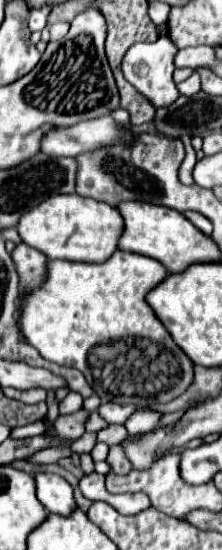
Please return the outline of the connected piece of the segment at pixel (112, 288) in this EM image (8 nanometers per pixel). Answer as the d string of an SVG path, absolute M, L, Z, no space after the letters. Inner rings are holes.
M118 250L118 254L102 264L50 260L46 284L40 290L34 290L34 294L28 294L26 302L22 302L18 316L20 332L46 360L80 370L102 402L118 402L122 406L166 404L178 394L184 394L194 376L192 360L176 346L152 306L146 302L146 294L166 280L166 276L170 276L170 272L160 262L154 262L154 258L124 250Z

